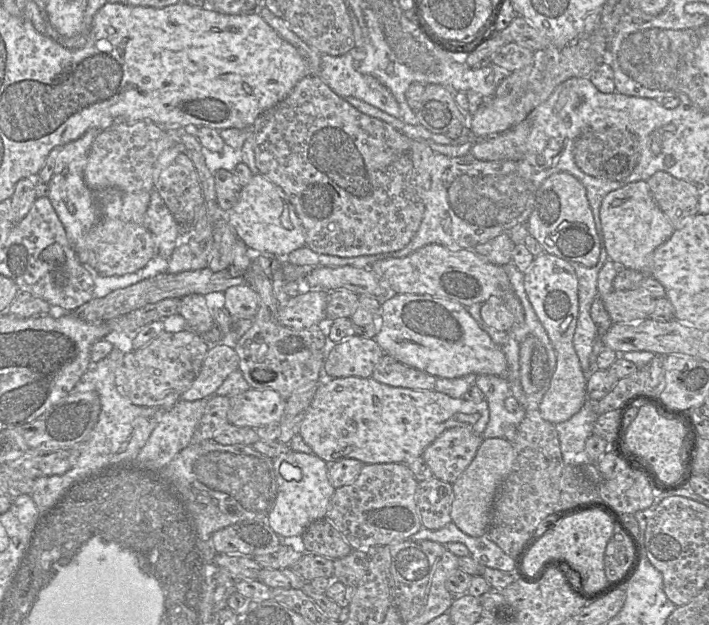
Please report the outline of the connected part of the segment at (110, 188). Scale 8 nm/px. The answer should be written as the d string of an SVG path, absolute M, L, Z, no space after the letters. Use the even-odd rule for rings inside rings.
M149 120L133 123L115 123L99 131L92 142L84 179L91 191L96 205L96 224L78 240L74 247L79 261L90 266L99 275L113 276L135 272L158 255L154 238L145 226L145 213L150 201L150 193L154 189L154 167L159 155L174 145L166 128Z

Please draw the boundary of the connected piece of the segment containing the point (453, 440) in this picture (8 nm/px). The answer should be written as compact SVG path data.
M449 428L425 448L421 457L435 478L453 484L470 465L482 441L482 435L466 428Z

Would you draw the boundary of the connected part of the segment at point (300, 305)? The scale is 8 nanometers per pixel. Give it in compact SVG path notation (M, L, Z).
M311 289L289 297L286 305L278 306L278 322L286 327L302 330L324 322L329 292Z

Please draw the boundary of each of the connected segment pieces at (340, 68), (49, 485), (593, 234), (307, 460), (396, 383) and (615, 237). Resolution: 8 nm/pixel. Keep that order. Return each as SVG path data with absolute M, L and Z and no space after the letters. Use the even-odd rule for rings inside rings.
M355 46L339 56L322 54L319 77L340 97L355 97L402 118L399 104L390 90L373 76L357 72L353 66L357 60L360 60L360 53Z
M113 348L108 356L92 364L74 387L72 392L96 391L100 398L101 411L89 435L70 448L69 470L61 475L39 477L34 480L31 497L41 515L50 510L73 484L87 477L103 474L111 468L121 468L126 461L134 461L158 424L161 413L166 411L134 405L117 388L115 371L121 364L124 354Z
M559 172L544 180L535 193L534 207L526 226L529 235L538 241L545 253L586 268L597 264L599 239L586 189L571 174Z
M289 450L273 458L277 483L277 491L272 509L267 515L267 522L272 530L281 538L301 537L307 527L317 519L324 518L330 507L335 488L328 476L328 464L317 455ZM282 462L298 467L302 472L299 481L285 480L279 473Z
M385 353L375 367L372 378L390 386L416 390L433 390L437 379L431 374L408 367Z
M637 181L609 192L600 206L600 223L609 260L620 268L650 275L652 255L673 234L674 227L651 196L646 181Z

